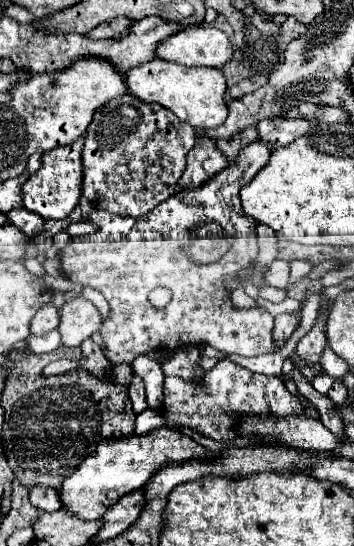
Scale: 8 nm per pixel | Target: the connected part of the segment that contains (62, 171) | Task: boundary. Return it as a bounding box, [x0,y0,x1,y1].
[24,140,84,220]

